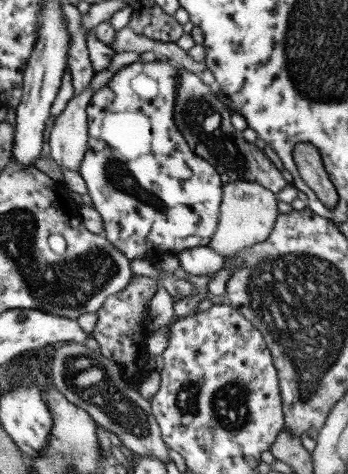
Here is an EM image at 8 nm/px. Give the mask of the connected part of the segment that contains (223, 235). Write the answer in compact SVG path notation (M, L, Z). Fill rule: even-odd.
M230 180L224 186L224 200L216 233L208 244L224 259L232 258L246 248L265 242L274 231L278 216L277 196L258 182Z

